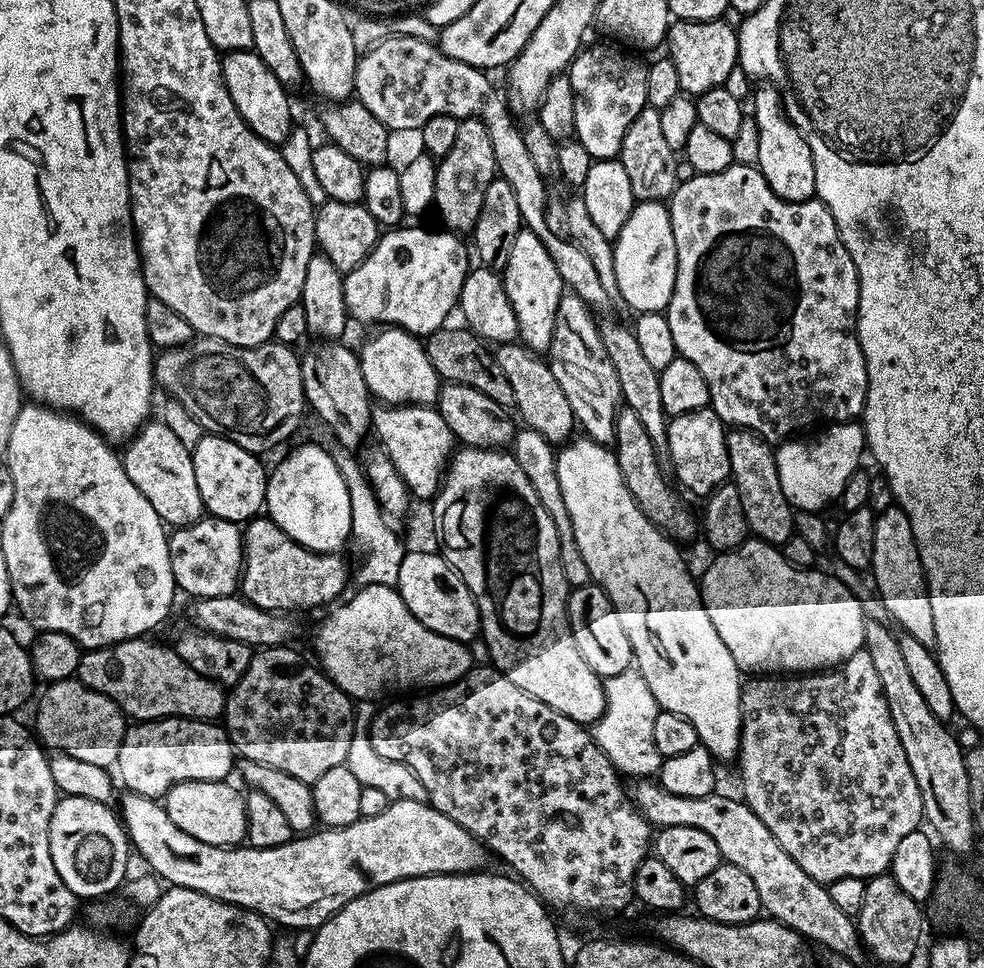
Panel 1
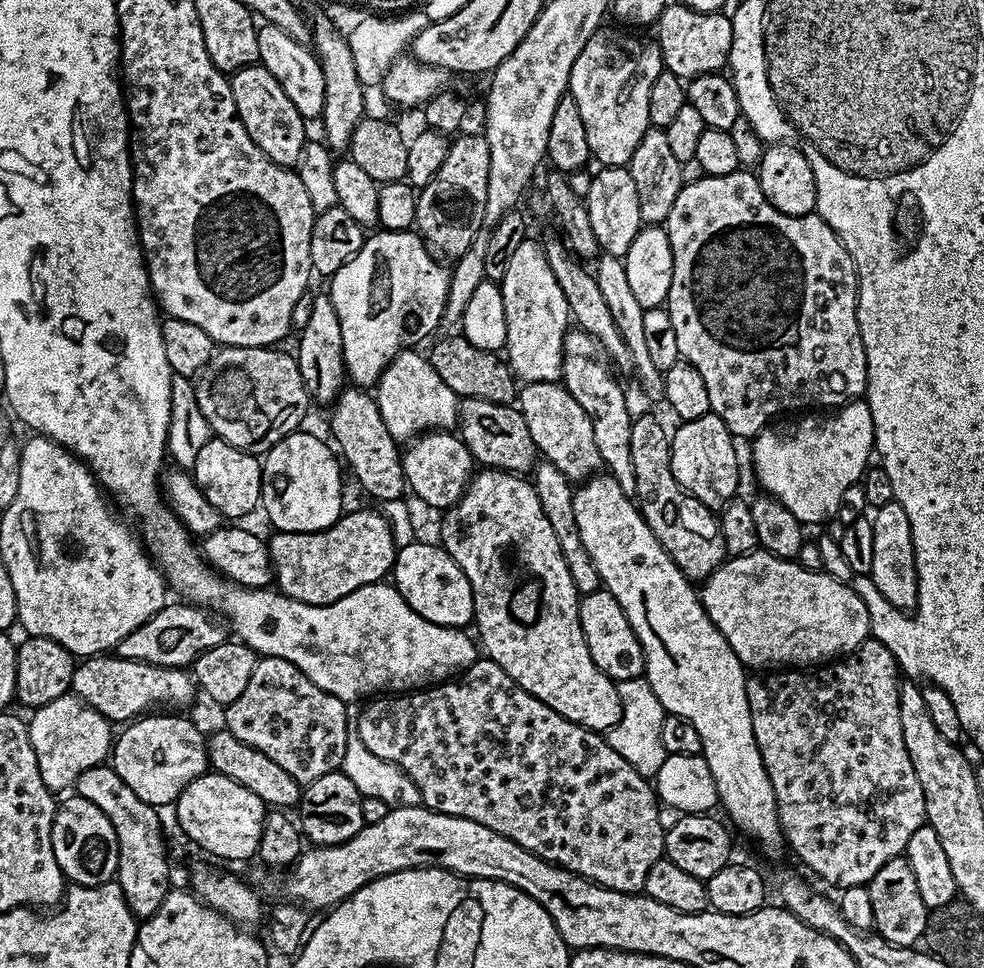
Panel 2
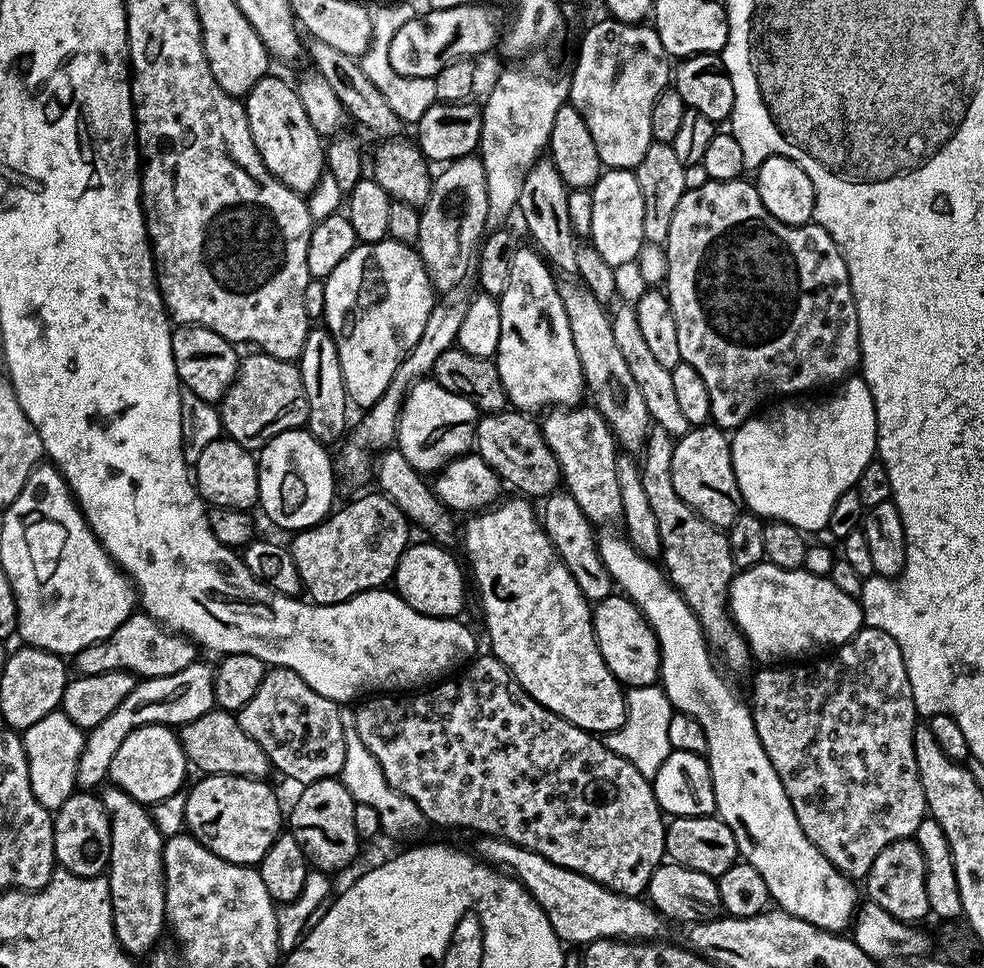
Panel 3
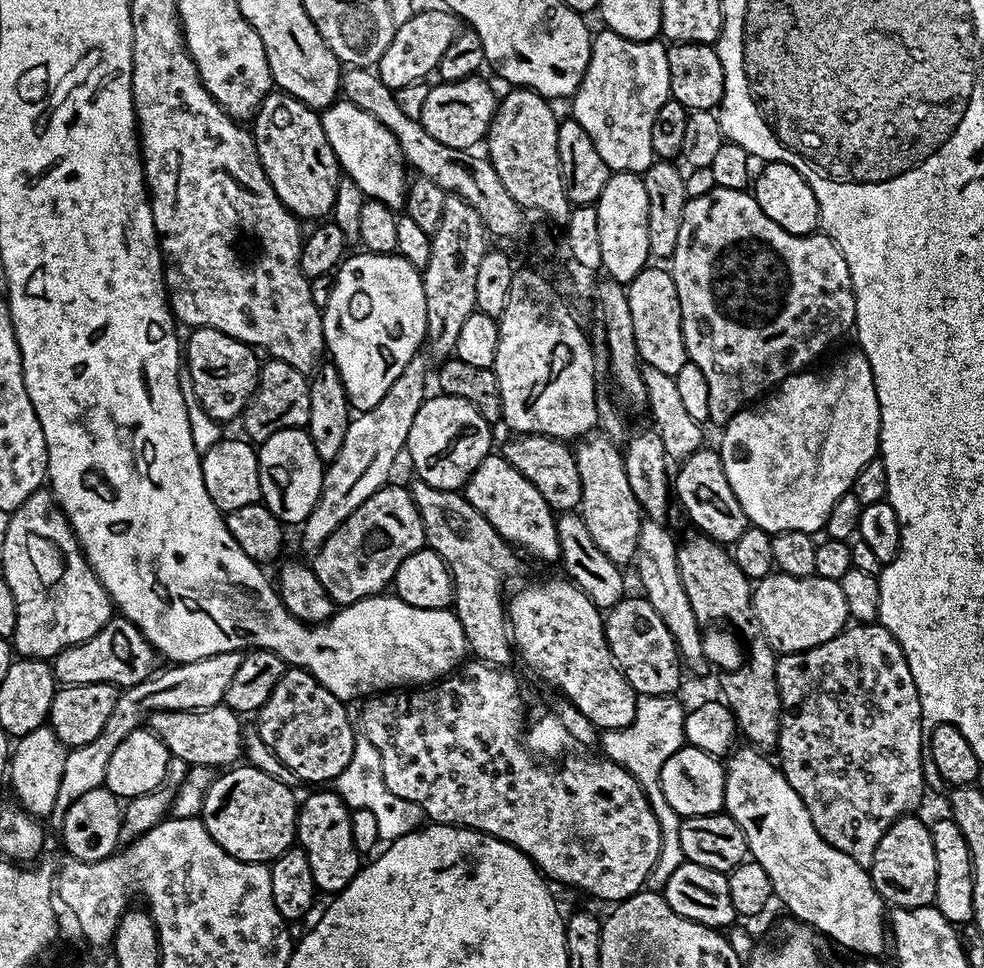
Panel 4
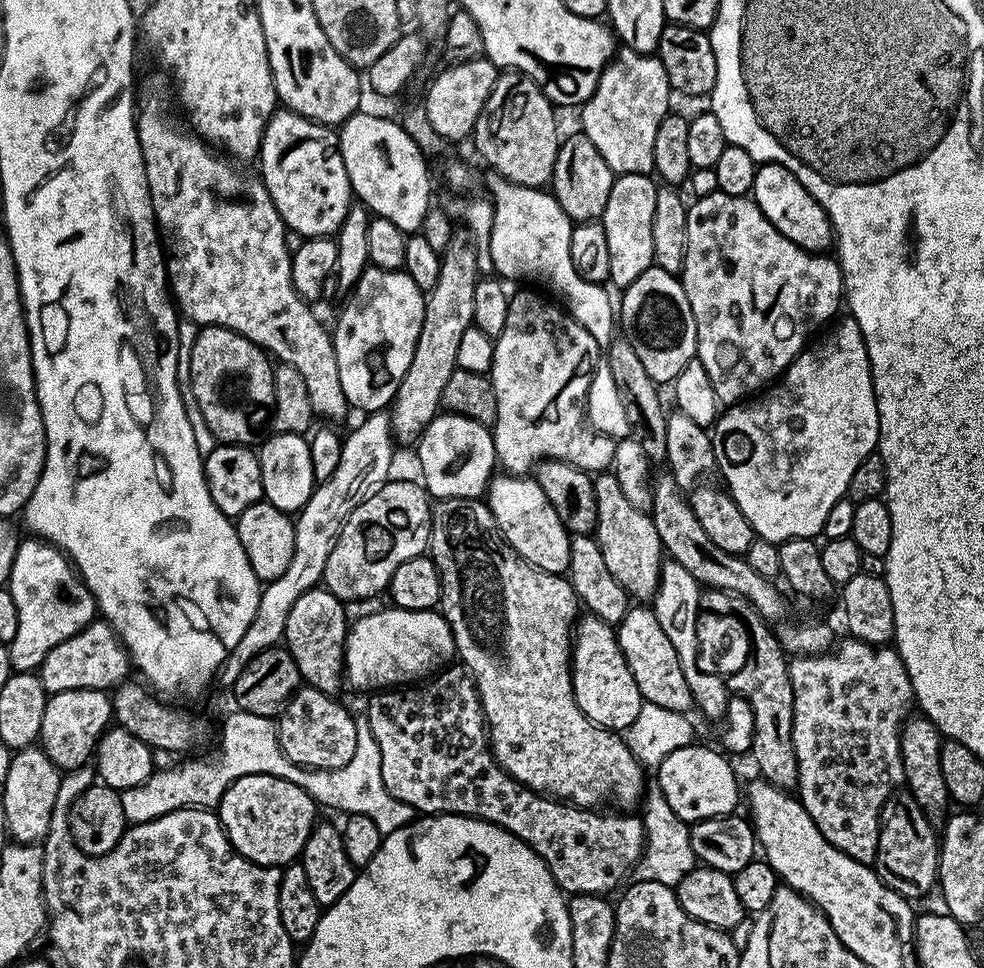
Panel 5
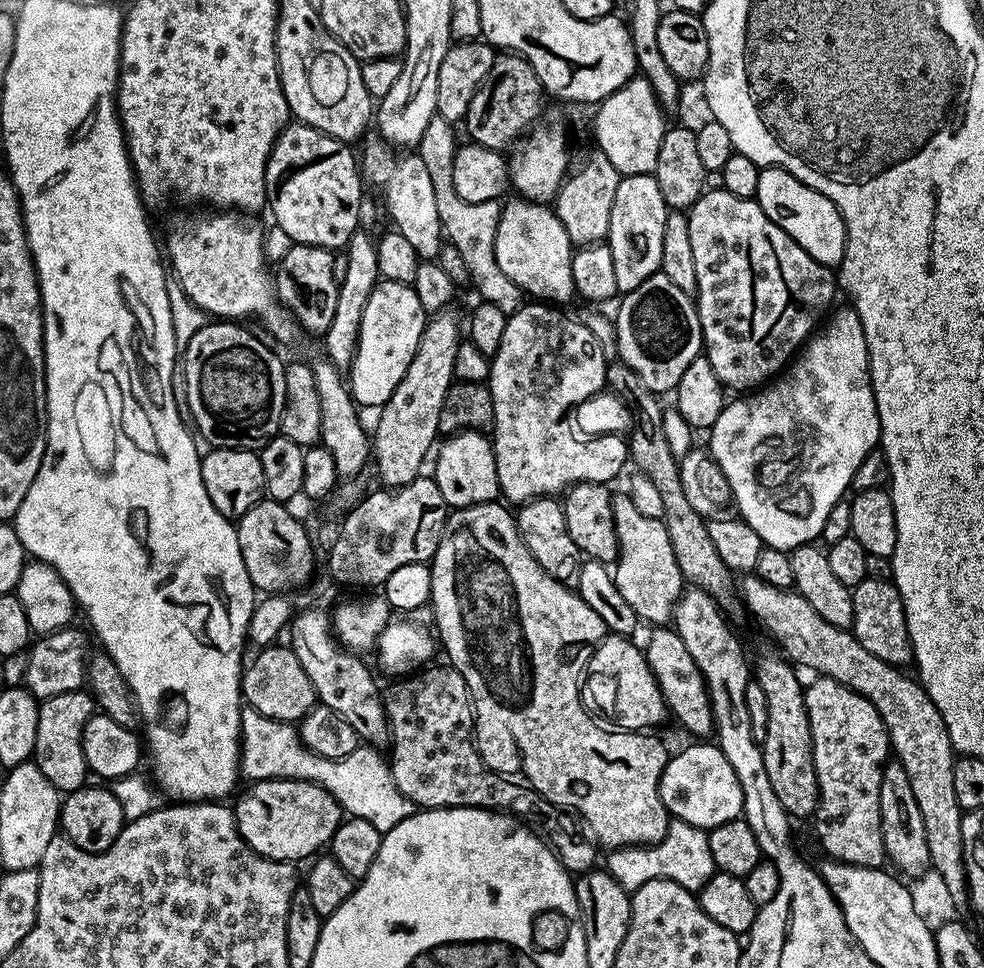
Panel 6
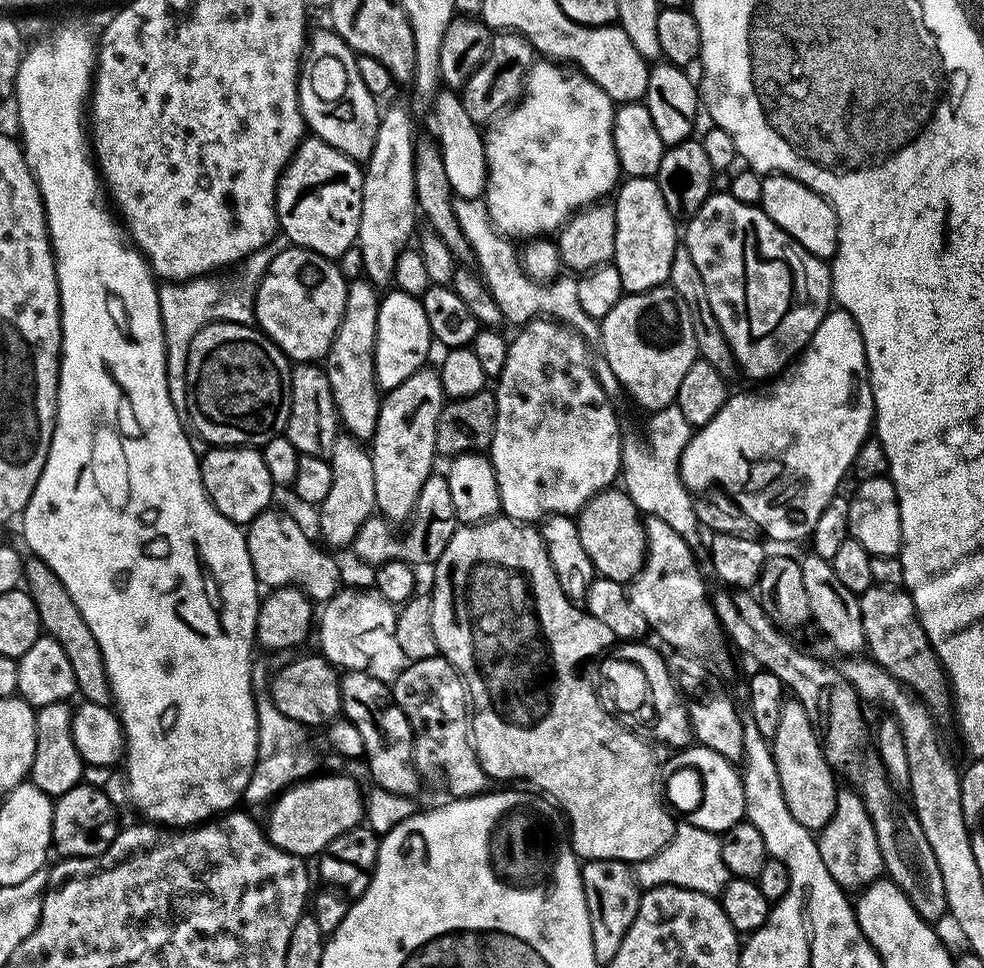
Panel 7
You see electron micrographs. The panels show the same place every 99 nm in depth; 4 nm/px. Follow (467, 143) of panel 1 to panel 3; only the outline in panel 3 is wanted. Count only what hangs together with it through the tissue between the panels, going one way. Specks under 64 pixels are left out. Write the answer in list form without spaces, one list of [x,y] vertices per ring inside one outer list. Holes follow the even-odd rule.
[[[479,155],[463,156],[457,160],[447,161],[446,166],[435,173],[430,190],[430,198],[420,209],[420,225],[418,238],[414,245],[426,266],[426,274],[430,278],[433,289],[437,293],[455,292],[460,284],[473,271],[478,260],[478,249],[486,235],[486,214],[488,199],[486,198],[486,174]]]

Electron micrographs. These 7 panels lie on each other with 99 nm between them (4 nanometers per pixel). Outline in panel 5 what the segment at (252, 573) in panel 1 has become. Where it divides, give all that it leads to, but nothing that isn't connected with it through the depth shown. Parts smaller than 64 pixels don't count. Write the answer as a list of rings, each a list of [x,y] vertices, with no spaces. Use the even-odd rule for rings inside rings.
[[[389,479],[366,502],[359,504],[346,518],[334,550],[326,562],[323,587],[329,588],[339,600],[368,600],[387,589],[394,570],[410,558],[429,551],[432,539],[433,501],[423,483]]]

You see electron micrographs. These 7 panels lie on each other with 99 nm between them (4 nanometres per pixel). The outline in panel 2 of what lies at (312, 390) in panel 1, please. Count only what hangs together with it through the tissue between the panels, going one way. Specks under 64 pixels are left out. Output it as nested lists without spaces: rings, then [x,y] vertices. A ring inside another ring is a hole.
[[[360,386],[345,387],[336,397],[330,411],[335,447],[347,471],[349,468],[356,475],[361,490],[366,495],[373,496],[376,502],[401,499],[405,495],[403,492],[406,492],[402,448],[390,434],[390,430],[386,430],[386,422],[382,422],[375,395]]]

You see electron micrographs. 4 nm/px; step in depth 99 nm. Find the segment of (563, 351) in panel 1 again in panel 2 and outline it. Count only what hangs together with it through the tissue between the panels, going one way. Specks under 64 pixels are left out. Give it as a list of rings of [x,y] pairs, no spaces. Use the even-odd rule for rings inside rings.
[[[583,330],[564,333],[564,357],[560,371],[564,389],[577,400],[582,410],[586,410],[586,414],[590,414],[590,422],[594,422],[594,443],[598,445],[600,462],[607,475],[616,479],[626,495],[635,497],[634,461],[630,459],[630,430],[634,416],[628,413],[628,400],[611,371],[609,361],[590,333]]]

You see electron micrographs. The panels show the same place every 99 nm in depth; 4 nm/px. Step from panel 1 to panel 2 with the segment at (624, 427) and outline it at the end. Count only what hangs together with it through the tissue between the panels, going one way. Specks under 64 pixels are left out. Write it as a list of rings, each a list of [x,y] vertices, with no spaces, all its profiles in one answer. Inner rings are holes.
[[[637,415],[633,419],[630,430],[630,459],[634,461],[634,490],[636,491],[634,503],[644,517],[646,526],[650,526],[656,541],[664,547],[666,554],[670,554],[670,558],[678,566],[678,570],[682,570],[684,577],[690,582],[703,582],[726,559],[720,521],[713,509],[698,502],[698,498],[691,496],[680,485],[678,478],[674,478],[670,466],[671,453],[672,442],[669,429],[664,429],[652,416]]]

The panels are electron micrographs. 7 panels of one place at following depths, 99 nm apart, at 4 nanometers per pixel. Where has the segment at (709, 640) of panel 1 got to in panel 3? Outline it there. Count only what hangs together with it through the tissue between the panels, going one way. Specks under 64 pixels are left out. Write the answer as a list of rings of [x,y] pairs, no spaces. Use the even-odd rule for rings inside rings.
[[[616,530],[605,531],[608,533],[599,537],[600,557],[612,576],[615,587],[640,607],[640,612],[654,630],[660,647],[658,683],[670,698],[673,709],[694,717],[706,734],[706,759],[716,795],[715,815],[724,820],[726,826],[730,826],[738,842],[743,863],[754,866],[754,870],[762,874],[771,903],[779,911],[788,912],[814,926],[825,928],[827,932],[843,933],[851,925],[858,907],[856,888],[852,885],[855,883],[838,871],[830,858],[826,858],[826,854],[822,854],[822,850],[818,850],[818,846],[814,846],[814,842],[806,838],[802,826],[798,826],[798,814],[794,814],[794,806],[790,806],[790,798],[786,798],[782,778],[778,778],[778,770],[770,766],[770,758],[766,758],[766,750],[762,750],[762,742],[752,721],[752,709],[745,701],[743,704],[739,694],[728,685],[729,677],[718,667],[708,642],[704,639],[698,618],[690,610],[690,606],[676,591],[663,567],[655,559],[642,555],[619,531],[612,531]]]

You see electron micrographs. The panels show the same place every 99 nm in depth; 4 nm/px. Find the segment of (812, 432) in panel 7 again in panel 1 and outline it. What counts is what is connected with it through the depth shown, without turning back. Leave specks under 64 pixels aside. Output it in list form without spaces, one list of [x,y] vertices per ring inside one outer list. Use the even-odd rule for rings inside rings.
[[[831,423],[821,436],[813,440],[789,438],[775,449],[778,466],[778,482],[782,482],[782,494],[792,503],[793,509],[801,512],[823,513],[827,504],[836,504],[846,481],[861,467],[860,459],[866,456],[864,430],[859,423]]]

